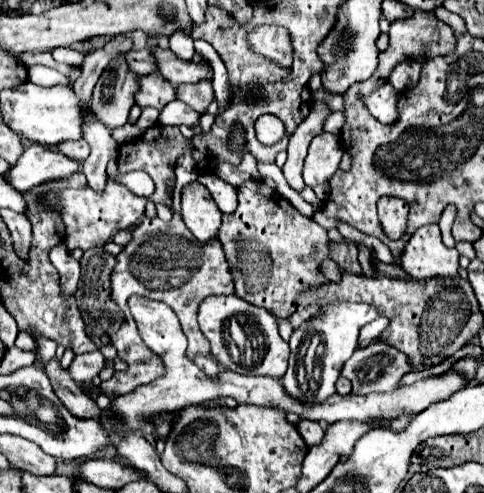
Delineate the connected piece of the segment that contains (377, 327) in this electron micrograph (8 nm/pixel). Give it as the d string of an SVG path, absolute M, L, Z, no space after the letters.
M377 318L377 320L369 322L369 324L365 324L365 326L361 328L361 332L359 332L357 344L359 344L361 348L367 346L367 344L373 342L375 338L379 338L379 334L381 334L387 326L389 326L389 320L387 320L387 318Z

